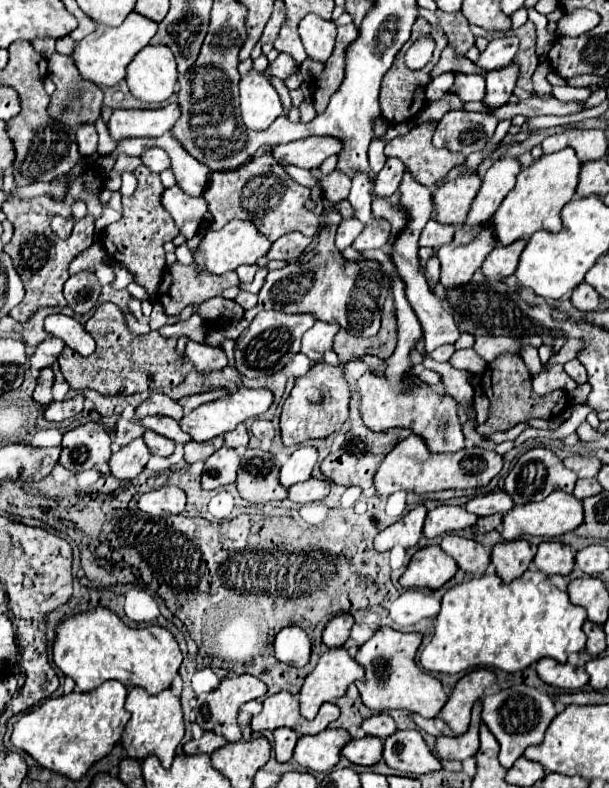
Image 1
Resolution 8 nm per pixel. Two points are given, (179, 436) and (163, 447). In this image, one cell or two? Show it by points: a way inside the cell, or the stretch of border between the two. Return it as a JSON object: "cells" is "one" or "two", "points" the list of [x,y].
{"cells":"two","points":[[147,429],[153,430],[156,434],[165,436],[166,438],[173,440],[175,442],[175,445]]}

